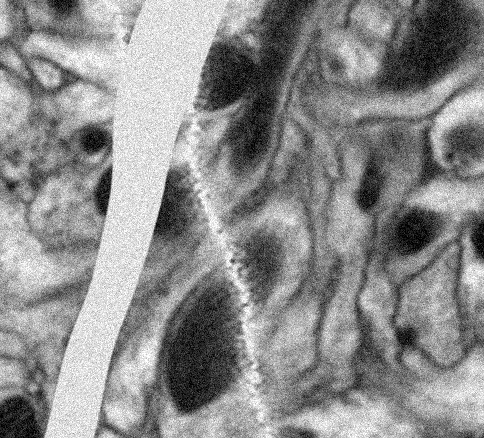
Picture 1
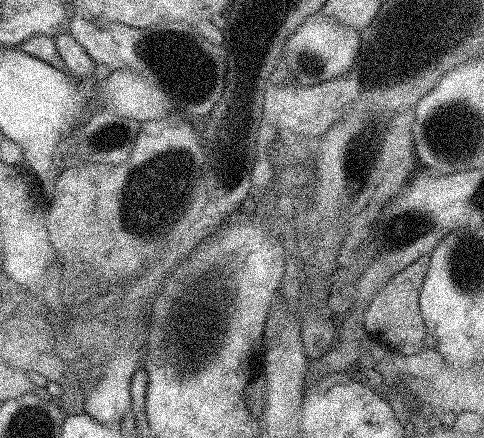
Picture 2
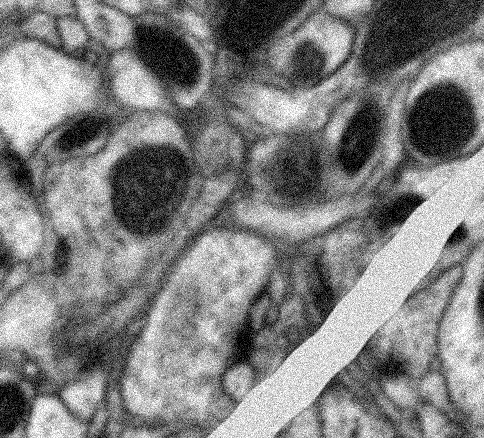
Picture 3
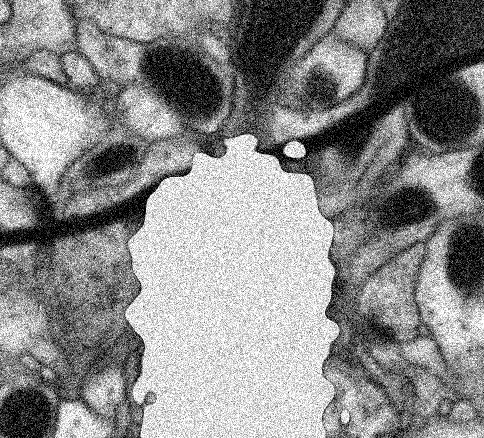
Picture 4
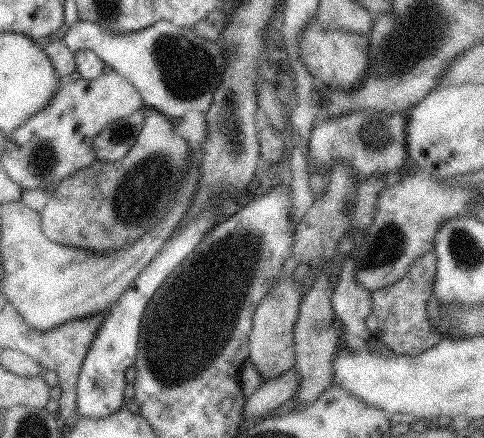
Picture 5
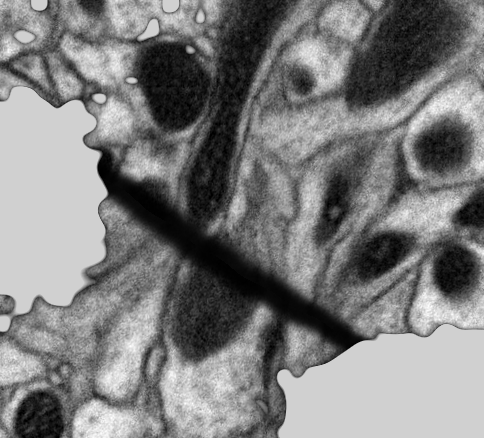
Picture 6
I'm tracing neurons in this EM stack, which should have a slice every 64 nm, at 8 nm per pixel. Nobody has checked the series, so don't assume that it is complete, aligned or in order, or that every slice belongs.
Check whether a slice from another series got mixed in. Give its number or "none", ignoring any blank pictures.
none

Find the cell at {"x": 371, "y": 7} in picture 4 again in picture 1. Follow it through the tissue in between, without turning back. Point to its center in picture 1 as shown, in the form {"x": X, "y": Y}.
{"x": 368, "y": 17}

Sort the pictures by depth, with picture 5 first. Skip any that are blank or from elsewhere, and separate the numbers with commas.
5, 1, 6, 2, 4, 3

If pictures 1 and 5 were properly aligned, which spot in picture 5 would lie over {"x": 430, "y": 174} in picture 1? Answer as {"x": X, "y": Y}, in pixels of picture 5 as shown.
{"x": 407, "y": 172}

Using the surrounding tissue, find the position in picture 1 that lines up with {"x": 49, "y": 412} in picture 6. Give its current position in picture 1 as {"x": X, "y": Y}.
{"x": 27, "y": 417}

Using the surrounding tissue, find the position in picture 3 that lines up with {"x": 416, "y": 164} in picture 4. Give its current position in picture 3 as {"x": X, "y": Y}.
{"x": 408, "y": 176}

